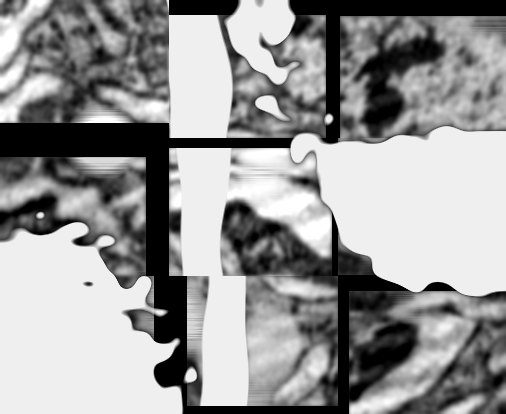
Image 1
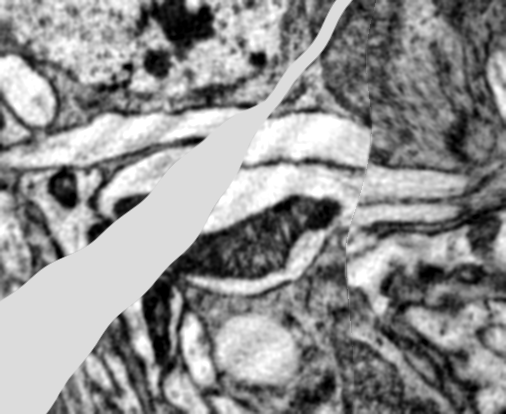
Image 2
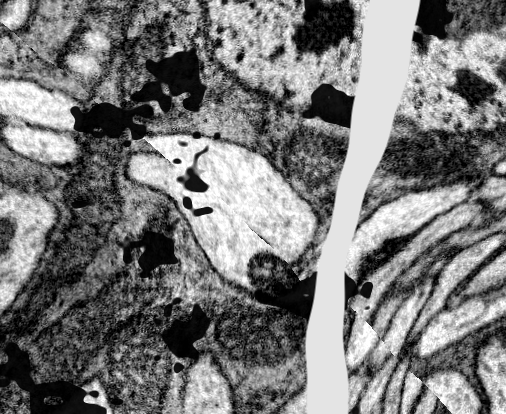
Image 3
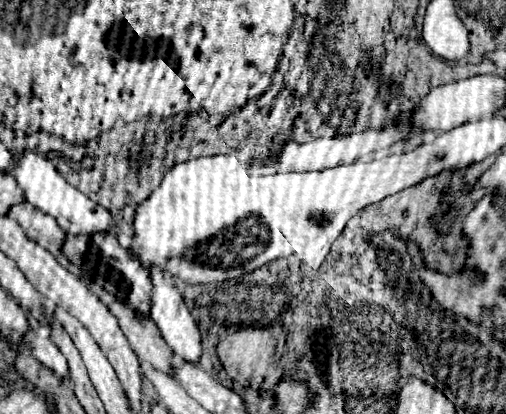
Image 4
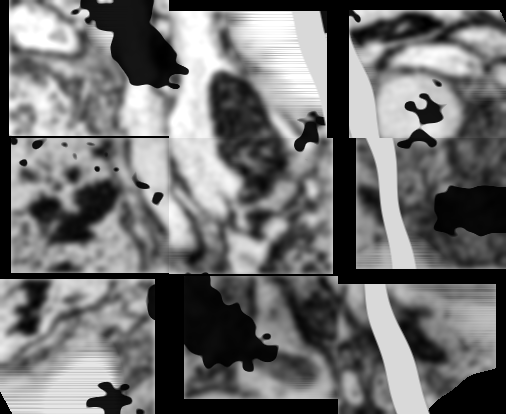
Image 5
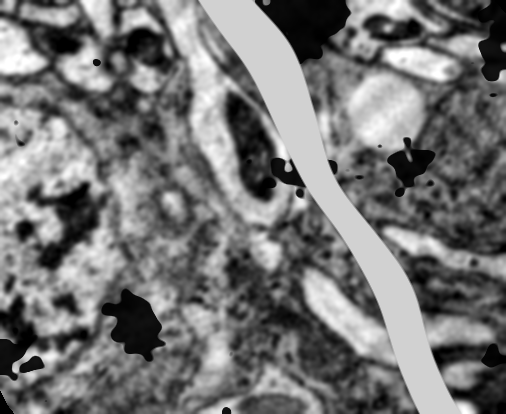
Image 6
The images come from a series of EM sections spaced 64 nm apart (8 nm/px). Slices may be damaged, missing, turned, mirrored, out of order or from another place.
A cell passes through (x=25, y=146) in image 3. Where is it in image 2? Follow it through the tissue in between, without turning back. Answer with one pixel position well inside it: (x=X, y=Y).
(x=244, y=232)

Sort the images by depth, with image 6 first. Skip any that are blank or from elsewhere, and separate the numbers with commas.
6, 5, 1, 2, 4, 3

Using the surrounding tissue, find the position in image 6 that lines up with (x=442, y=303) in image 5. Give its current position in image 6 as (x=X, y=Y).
(x=487, y=271)

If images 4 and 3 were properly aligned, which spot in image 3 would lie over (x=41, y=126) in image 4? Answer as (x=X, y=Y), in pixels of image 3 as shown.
(x=475, y=121)

